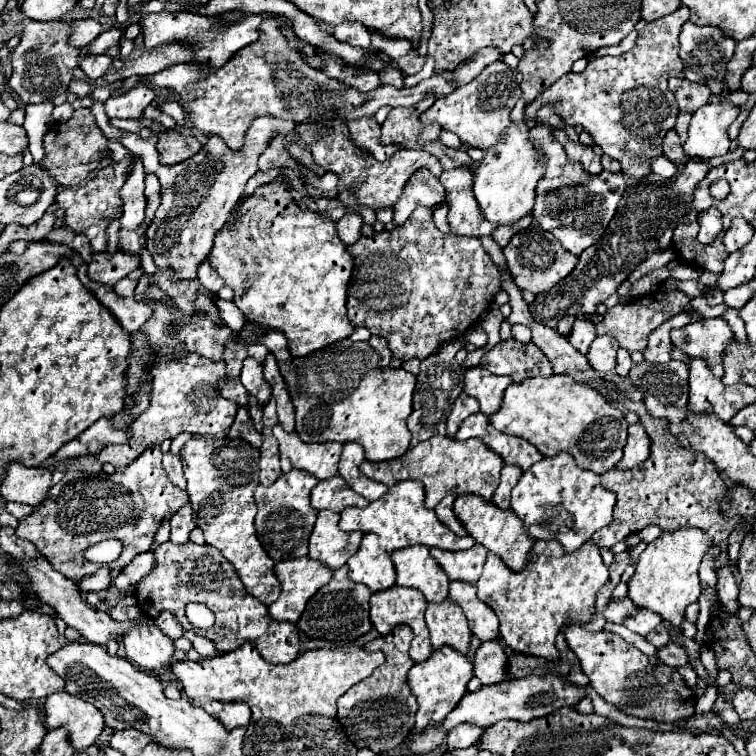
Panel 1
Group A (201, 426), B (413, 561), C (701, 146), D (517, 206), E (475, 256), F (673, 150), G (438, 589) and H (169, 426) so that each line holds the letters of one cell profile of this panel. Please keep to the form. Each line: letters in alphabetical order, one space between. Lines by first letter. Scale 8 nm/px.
A H
B G
C
D
E
F

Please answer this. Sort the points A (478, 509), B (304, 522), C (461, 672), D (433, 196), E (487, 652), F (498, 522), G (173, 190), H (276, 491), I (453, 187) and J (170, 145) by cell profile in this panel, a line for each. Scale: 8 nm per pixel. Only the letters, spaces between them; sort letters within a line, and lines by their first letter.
A F
B H
C
D
E
G
I
J

